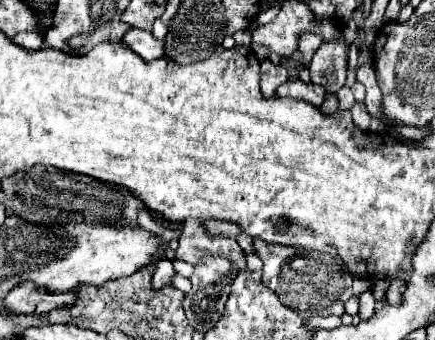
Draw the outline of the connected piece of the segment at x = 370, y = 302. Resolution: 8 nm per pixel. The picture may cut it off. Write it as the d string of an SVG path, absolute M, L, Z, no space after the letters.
M363 293L361 295L361 305L359 305L359 317L361 319L369 319L375 311L375 299L371 293Z

